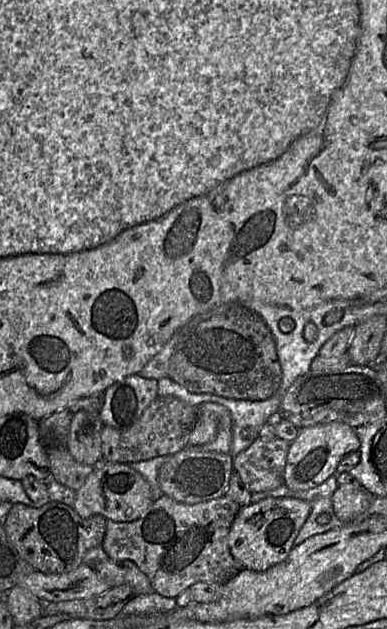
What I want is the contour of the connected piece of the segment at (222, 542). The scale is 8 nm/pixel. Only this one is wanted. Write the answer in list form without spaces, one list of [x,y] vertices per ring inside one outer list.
[[[163,494],[136,520],[107,520],[101,546],[110,559],[133,562],[147,576],[155,592],[164,597],[176,598],[198,582],[223,584],[244,568],[232,556],[228,546],[229,531],[240,509],[241,506],[227,496],[189,505]]]

